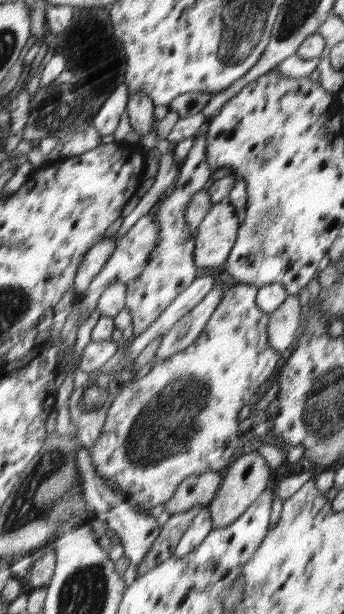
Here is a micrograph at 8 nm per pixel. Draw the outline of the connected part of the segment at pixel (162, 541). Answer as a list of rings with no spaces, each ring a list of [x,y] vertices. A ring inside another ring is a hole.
[[[198,505],[180,514],[173,514],[160,529],[159,535],[154,539],[153,545],[149,548],[144,560],[137,566],[137,575],[141,576],[153,569],[156,565],[163,563],[166,559],[173,556],[173,552],[181,539],[183,533],[193,518],[199,511],[207,505]]]

